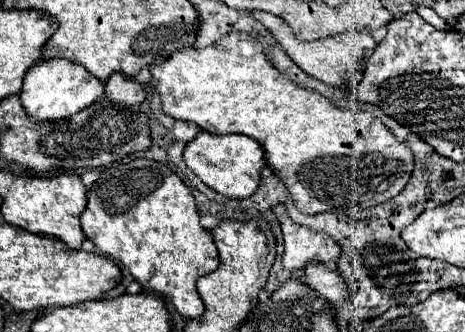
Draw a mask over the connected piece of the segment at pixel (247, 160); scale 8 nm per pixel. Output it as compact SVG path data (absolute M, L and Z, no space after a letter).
M201 131L191 143L187 143L183 159L205 185L223 197L233 199L245 199L253 195L259 187L261 171L267 167L265 151L255 139L247 135L213 135L207 131Z

